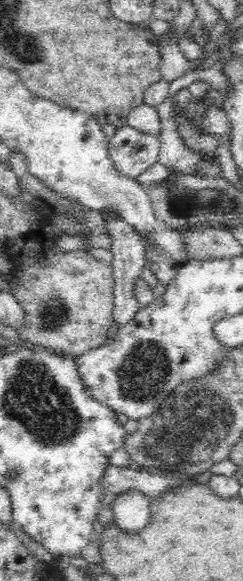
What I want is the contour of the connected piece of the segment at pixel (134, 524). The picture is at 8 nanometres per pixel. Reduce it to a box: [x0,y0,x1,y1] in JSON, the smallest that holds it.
[111,490,154,534]

